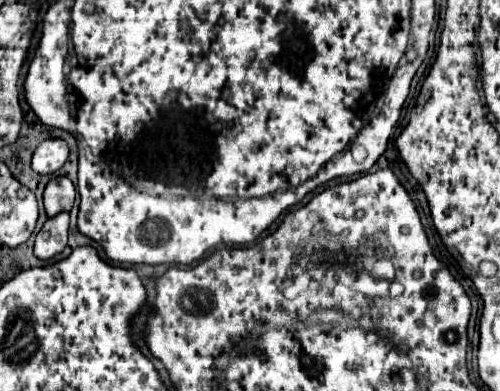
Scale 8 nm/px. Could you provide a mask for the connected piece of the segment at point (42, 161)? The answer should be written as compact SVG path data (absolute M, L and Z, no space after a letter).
M46 139L32 155L32 169L36 173L54 173L68 161L68 145L64 139Z

